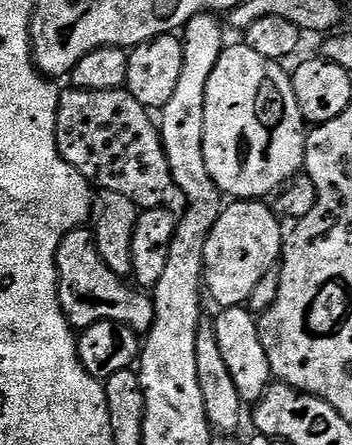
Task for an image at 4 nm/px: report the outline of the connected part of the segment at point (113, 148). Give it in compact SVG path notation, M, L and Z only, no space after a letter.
M65 88L58 98L57 148L61 156L95 188L121 193L142 211L161 207L165 204L168 191L173 188L173 179L167 155L163 151L161 132L150 115L151 112L123 88L94 91Z

